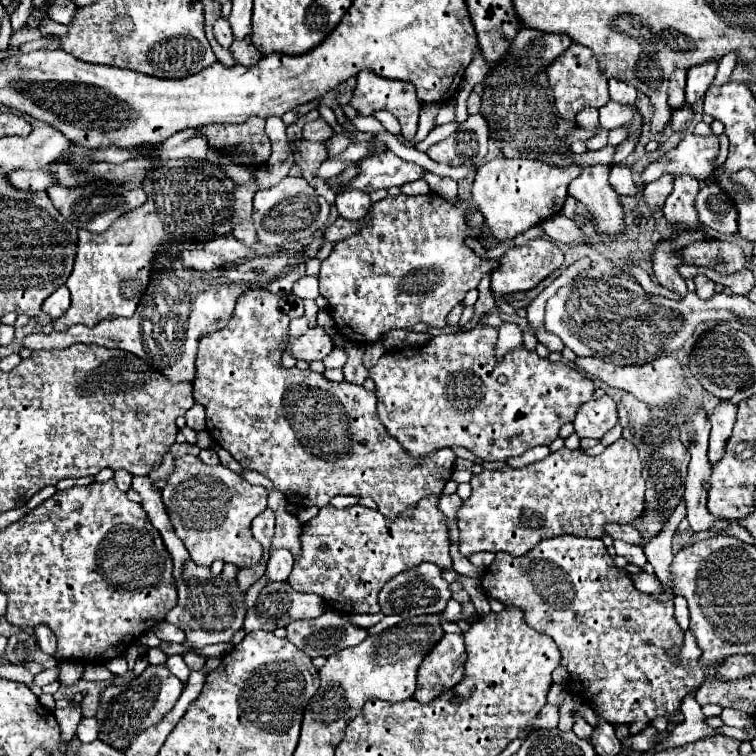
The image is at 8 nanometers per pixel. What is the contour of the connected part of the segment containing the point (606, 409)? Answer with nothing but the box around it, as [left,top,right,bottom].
[573,396,617,438]

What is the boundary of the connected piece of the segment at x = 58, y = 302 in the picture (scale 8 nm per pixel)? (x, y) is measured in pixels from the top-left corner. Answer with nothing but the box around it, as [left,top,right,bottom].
[43,286,71,320]

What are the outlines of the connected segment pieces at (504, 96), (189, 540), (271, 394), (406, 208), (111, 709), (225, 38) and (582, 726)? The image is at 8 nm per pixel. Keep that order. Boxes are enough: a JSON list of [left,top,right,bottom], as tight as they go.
[[481,28,577,168],[161,456,267,568],[193,290,457,520],[319,194,497,342],[95,664,183,750],[213,18,233,48],[573,716,591,740]]

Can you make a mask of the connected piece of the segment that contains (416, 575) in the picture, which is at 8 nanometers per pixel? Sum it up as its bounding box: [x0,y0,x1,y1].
[379,562,451,618]

